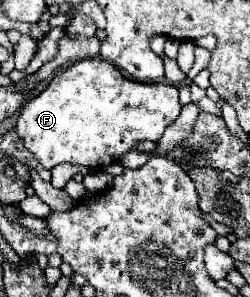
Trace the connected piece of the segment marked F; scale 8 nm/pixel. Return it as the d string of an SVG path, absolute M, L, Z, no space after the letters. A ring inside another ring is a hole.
M83 59L65 71L57 73L53 81L35 99L25 103L17 119L17 135L25 149L37 159L45 169L53 169L59 163L85 165L91 169L101 169L117 163L125 153L135 149L141 141L159 141L165 127L171 125L181 113L179 89L171 83L139 83L127 79L119 69L103 59Z

